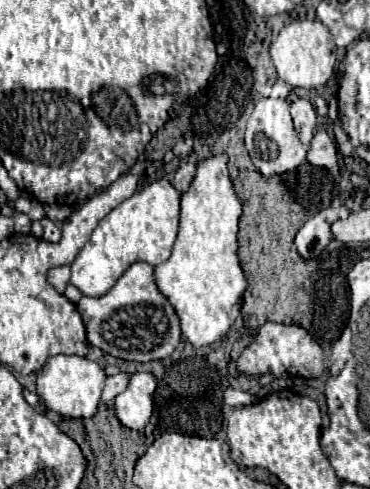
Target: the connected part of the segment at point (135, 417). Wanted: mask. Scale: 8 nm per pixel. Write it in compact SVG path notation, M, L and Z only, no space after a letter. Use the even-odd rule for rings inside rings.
M136 372L128 388L116 396L116 416L130 430L144 430L154 408L156 378L150 372Z

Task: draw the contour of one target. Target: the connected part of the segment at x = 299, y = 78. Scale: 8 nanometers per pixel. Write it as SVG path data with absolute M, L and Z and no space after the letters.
M298 20L284 26L278 38L272 42L270 54L278 70L278 78L298 88L324 86L330 80L336 64L336 44L332 42L328 28L320 20Z

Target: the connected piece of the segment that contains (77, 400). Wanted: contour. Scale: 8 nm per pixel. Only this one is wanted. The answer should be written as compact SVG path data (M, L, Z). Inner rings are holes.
M76 354L50 356L44 368L36 372L36 386L40 400L44 400L48 410L54 410L66 418L92 418L100 406L104 380L106 374L100 364Z

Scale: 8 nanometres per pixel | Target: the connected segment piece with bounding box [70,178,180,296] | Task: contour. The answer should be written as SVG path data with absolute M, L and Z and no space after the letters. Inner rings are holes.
M160 178L146 184L98 222L90 240L72 264L70 284L74 284L84 296L104 296L130 264L138 260L146 260L150 266L162 264L170 256L176 240L178 214L180 194L168 180Z

